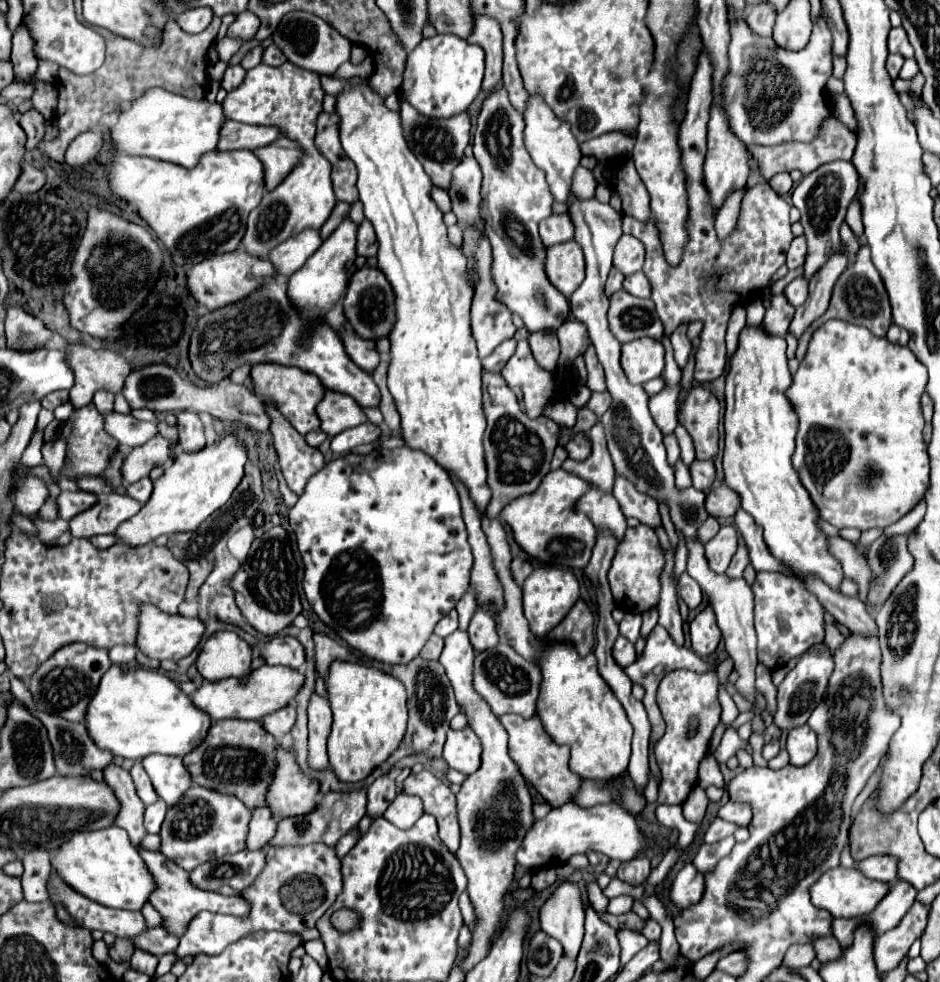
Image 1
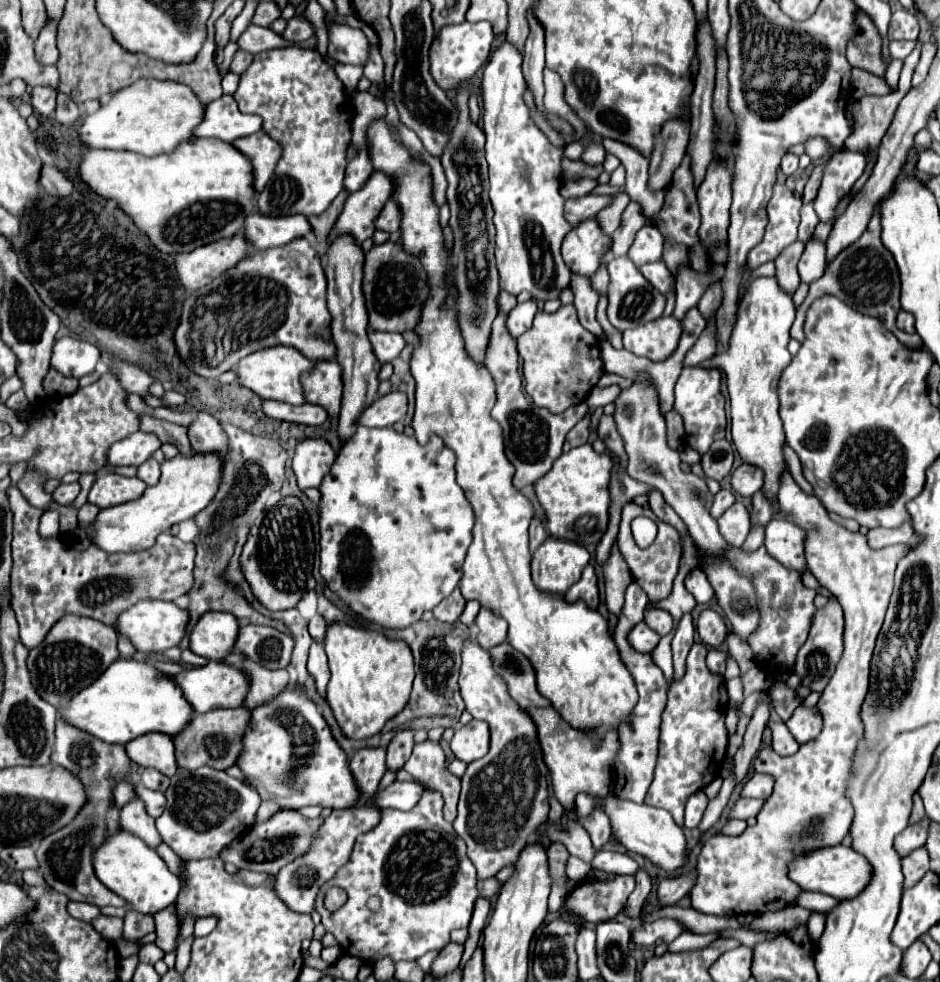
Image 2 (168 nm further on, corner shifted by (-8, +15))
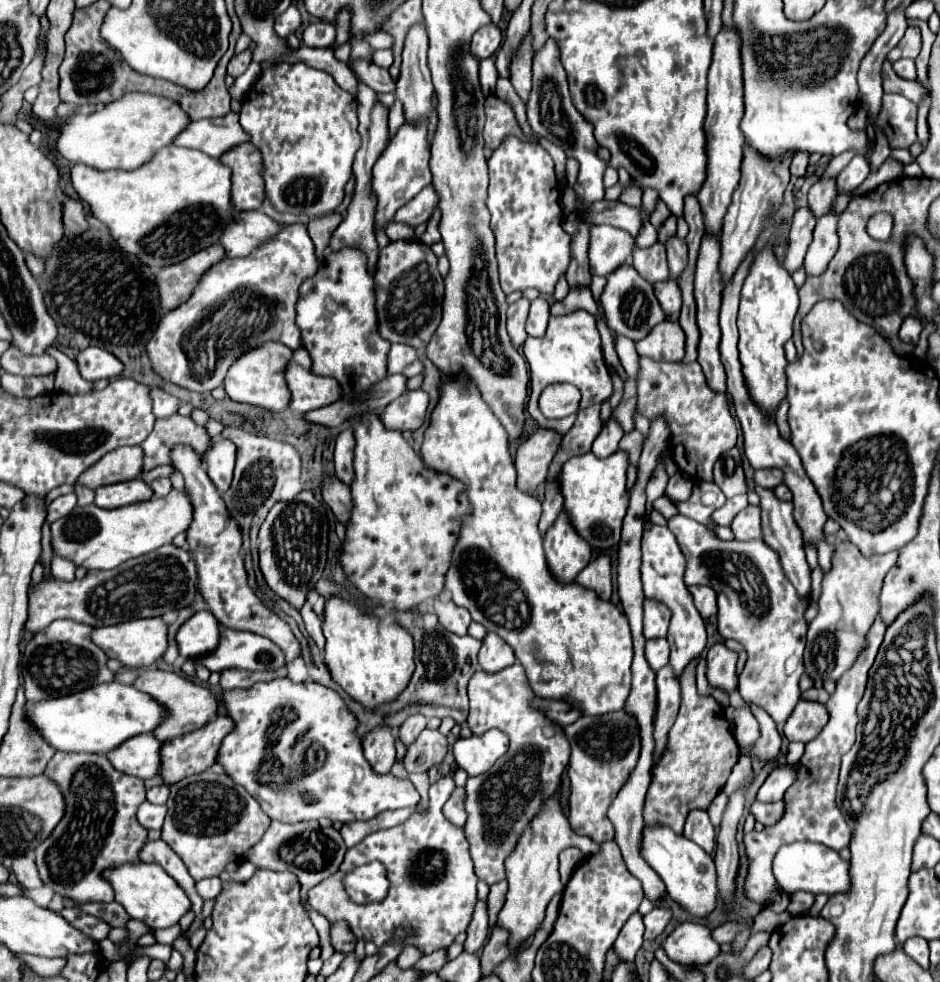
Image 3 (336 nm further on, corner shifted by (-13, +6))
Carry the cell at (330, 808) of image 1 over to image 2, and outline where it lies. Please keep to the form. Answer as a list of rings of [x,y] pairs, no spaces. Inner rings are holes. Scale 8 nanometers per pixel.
[[[385,747],[359,749],[351,759],[351,771],[353,771],[353,777],[357,779],[357,785],[363,797],[369,799],[377,791],[377,785],[383,773],[387,771]]]

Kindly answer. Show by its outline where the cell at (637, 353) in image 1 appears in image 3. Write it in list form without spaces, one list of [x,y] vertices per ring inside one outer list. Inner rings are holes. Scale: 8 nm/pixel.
[[[664,320],[654,330],[636,342],[640,356],[656,362],[680,362],[684,358],[684,332],[678,322]]]

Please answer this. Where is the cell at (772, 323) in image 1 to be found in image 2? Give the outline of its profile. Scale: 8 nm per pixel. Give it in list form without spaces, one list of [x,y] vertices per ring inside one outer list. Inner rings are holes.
[[[795,241],[793,245],[785,247],[781,251],[781,255],[775,259],[775,267],[777,267],[777,281],[781,281],[779,285],[789,293],[793,295],[797,285],[799,285],[799,273],[797,273],[797,263],[799,263],[799,257],[805,249],[805,243],[803,241]]]

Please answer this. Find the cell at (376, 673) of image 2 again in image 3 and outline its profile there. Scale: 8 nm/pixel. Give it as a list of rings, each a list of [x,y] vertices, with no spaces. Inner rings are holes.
[[[328,598],[322,632],[326,636],[326,666],[332,680],[360,706],[376,710],[396,700],[414,674],[414,644],[410,634],[398,624],[366,616],[342,598]]]

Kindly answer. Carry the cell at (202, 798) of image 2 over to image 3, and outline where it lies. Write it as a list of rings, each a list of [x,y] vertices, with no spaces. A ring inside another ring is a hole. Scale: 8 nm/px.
[[[206,770],[202,774],[188,776],[170,786],[168,814],[162,826],[162,840],[182,858],[190,876],[194,880],[202,880],[210,876],[220,876],[220,872],[224,870],[228,862],[242,860],[246,850],[250,850],[250,846],[254,846],[254,842],[262,838],[268,824],[270,824],[270,818],[262,812],[260,804],[242,786],[232,782],[232,778],[226,774],[214,774]]]

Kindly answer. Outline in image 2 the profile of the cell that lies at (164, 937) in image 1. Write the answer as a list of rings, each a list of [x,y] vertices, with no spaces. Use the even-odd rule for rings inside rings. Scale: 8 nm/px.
[[[127,911],[123,923],[123,937],[125,939],[143,939],[147,933],[155,931],[155,921],[151,915],[143,915],[137,911]]]

